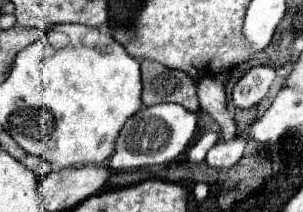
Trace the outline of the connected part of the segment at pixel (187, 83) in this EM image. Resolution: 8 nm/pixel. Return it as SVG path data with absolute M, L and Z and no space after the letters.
M142 61L142 105L150 107L150 105L158 105L158 103L178 103L182 107L186 107L188 111L198 111L198 97L196 97L196 83L182 71L174 71L162 67L156 61Z

